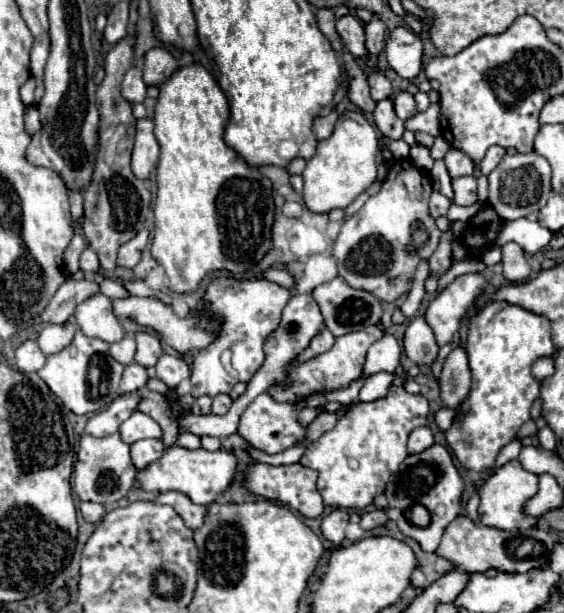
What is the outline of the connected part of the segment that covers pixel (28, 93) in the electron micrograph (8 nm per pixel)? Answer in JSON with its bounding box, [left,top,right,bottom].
[20,77,34,105]

